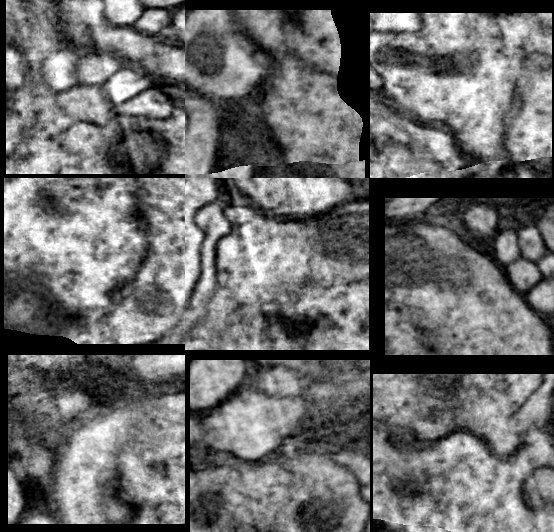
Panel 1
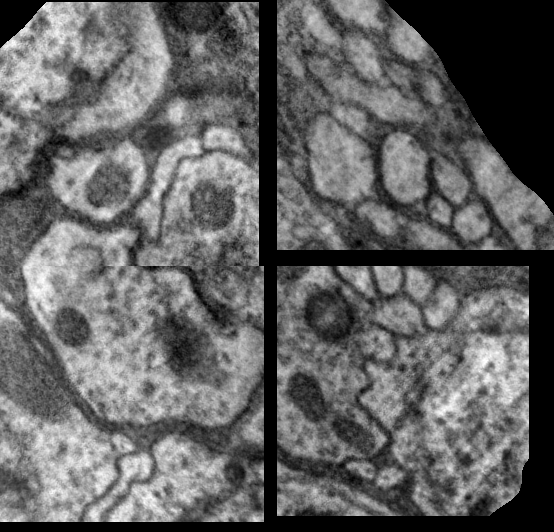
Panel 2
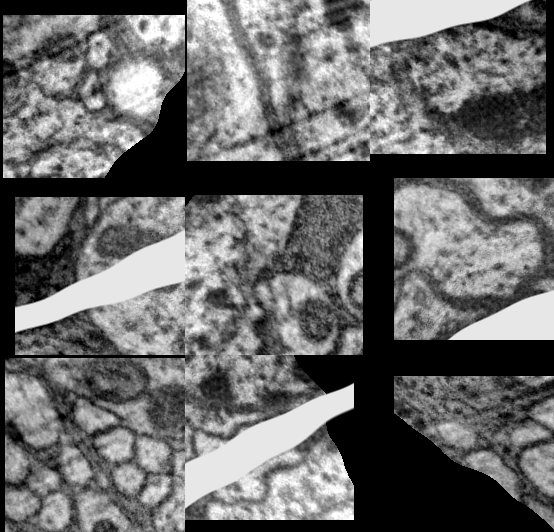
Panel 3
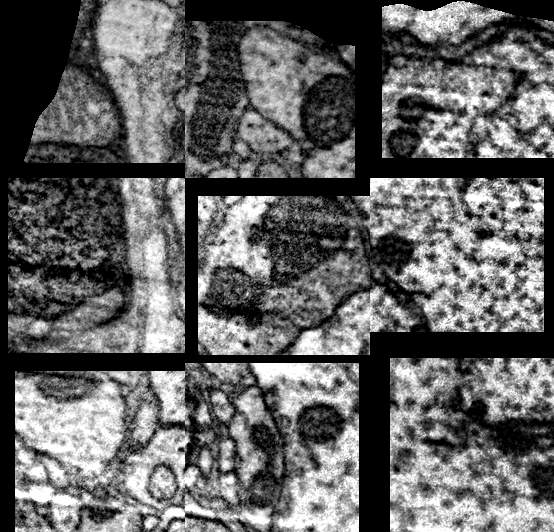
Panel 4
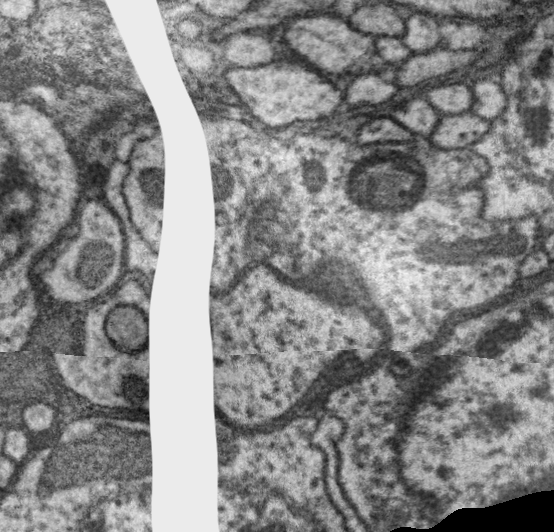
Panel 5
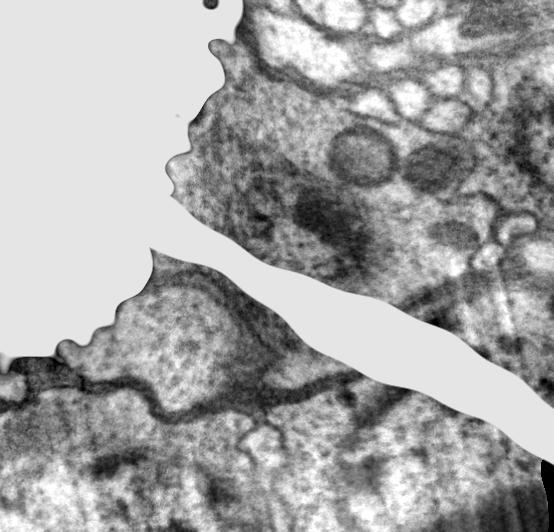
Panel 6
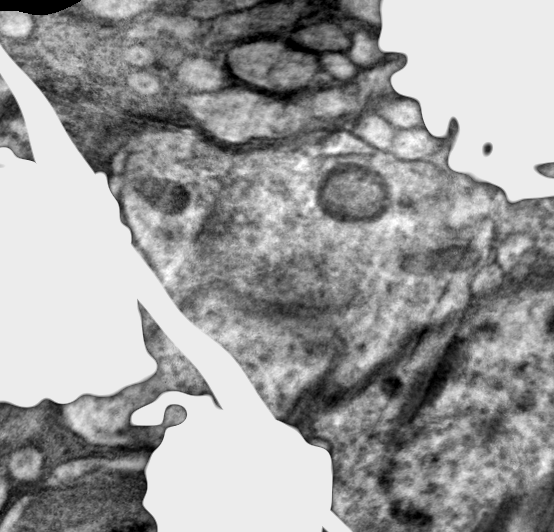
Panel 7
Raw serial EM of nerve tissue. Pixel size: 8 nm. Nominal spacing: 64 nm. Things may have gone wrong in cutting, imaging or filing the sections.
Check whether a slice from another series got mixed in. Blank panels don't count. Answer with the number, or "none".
4

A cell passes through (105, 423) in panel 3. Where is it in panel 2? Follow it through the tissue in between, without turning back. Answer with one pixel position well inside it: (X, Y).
(352, 270)

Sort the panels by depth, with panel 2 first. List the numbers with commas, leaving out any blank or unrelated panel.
2, 1, 5, 7, 6, 3

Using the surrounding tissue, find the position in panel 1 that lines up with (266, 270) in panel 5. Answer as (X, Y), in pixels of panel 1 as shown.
(451, 439)

